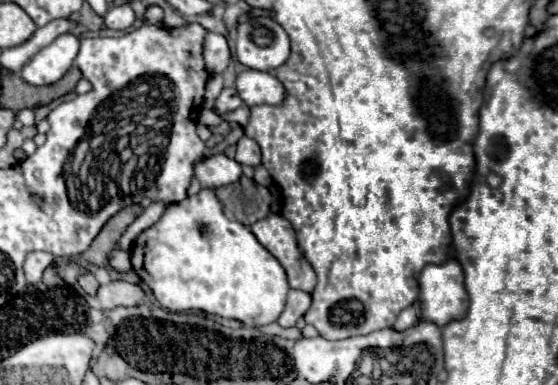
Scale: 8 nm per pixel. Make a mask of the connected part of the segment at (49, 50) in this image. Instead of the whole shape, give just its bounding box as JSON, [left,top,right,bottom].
[22,33,80,85]

